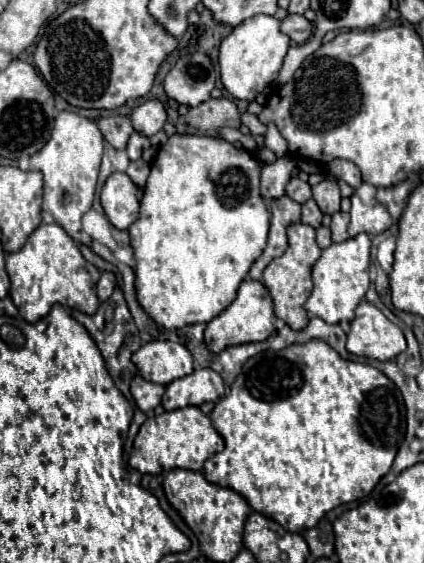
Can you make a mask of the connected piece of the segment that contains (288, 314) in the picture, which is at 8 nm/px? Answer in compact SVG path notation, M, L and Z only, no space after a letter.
M291 224L287 234L289 234L289 248L285 250L285 254L281 258L275 258L265 268L263 284L273 298L277 318L287 322L287 326L293 330L303 330L309 324L309 316L307 316L303 306L305 306L305 302L313 290L311 268L317 262L317 258L321 256L321 250L315 242L315 228L311 228L307 224Z

